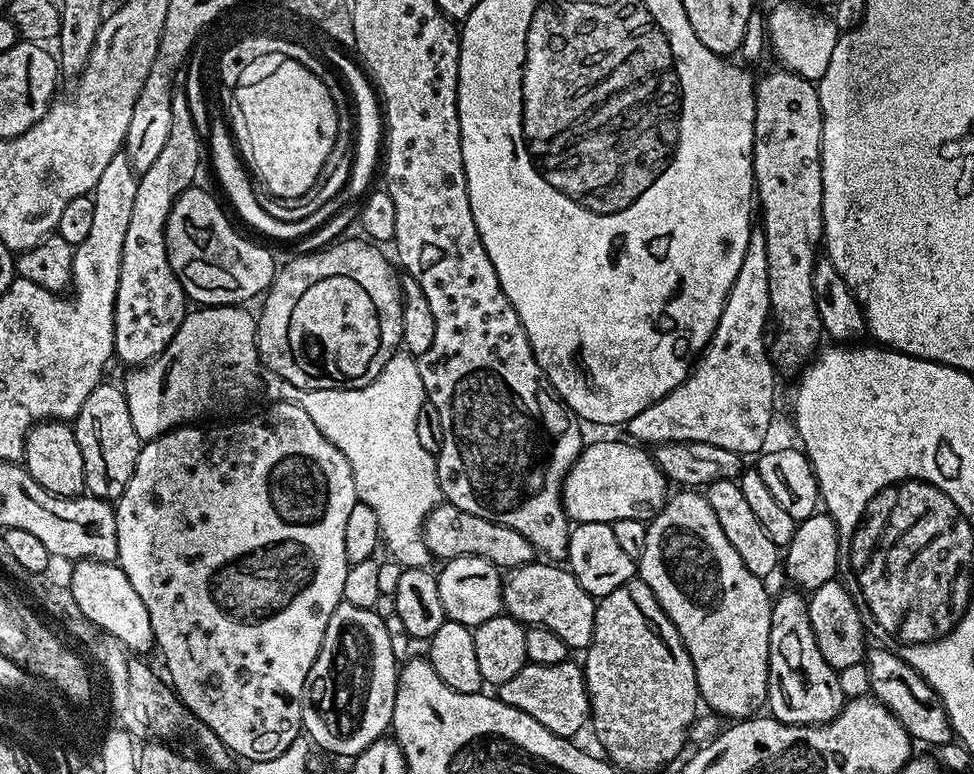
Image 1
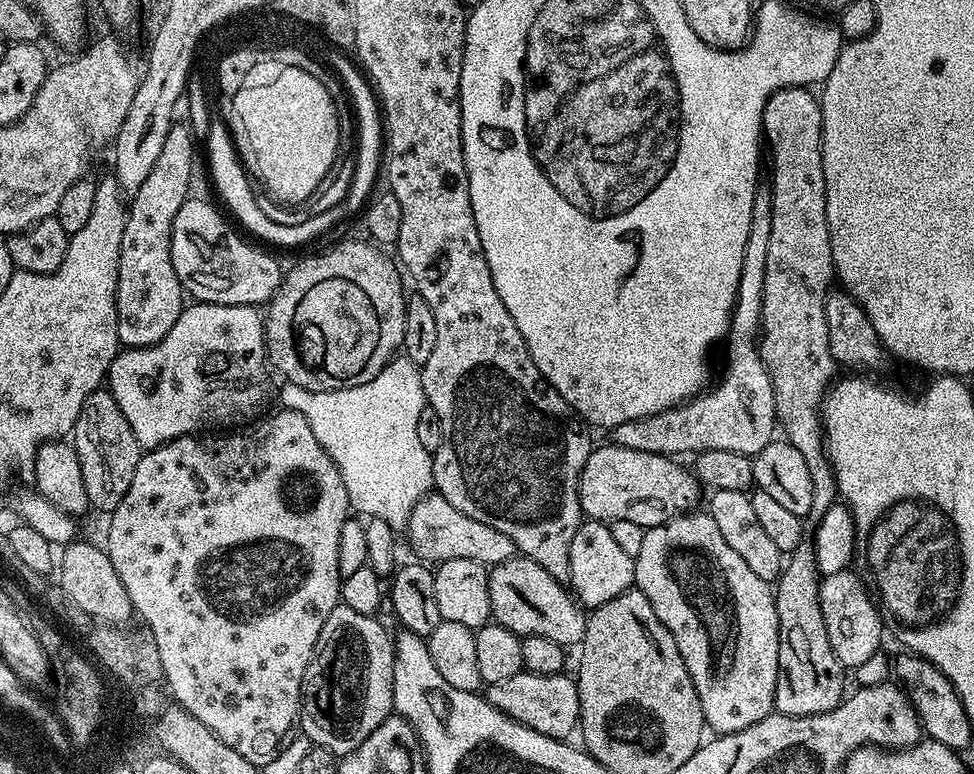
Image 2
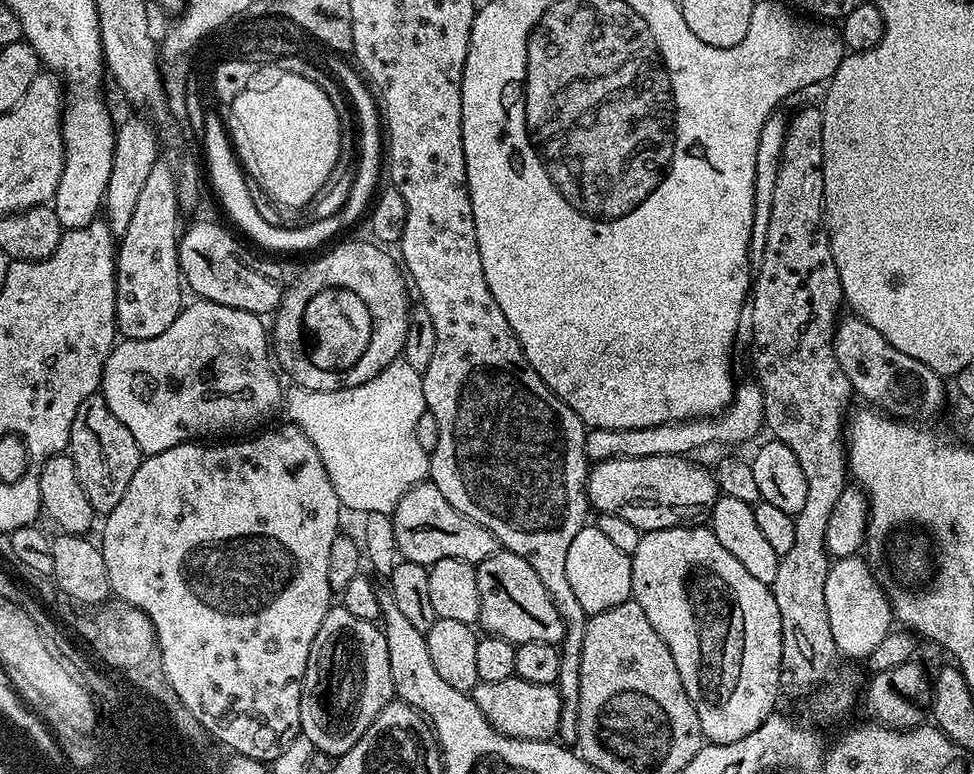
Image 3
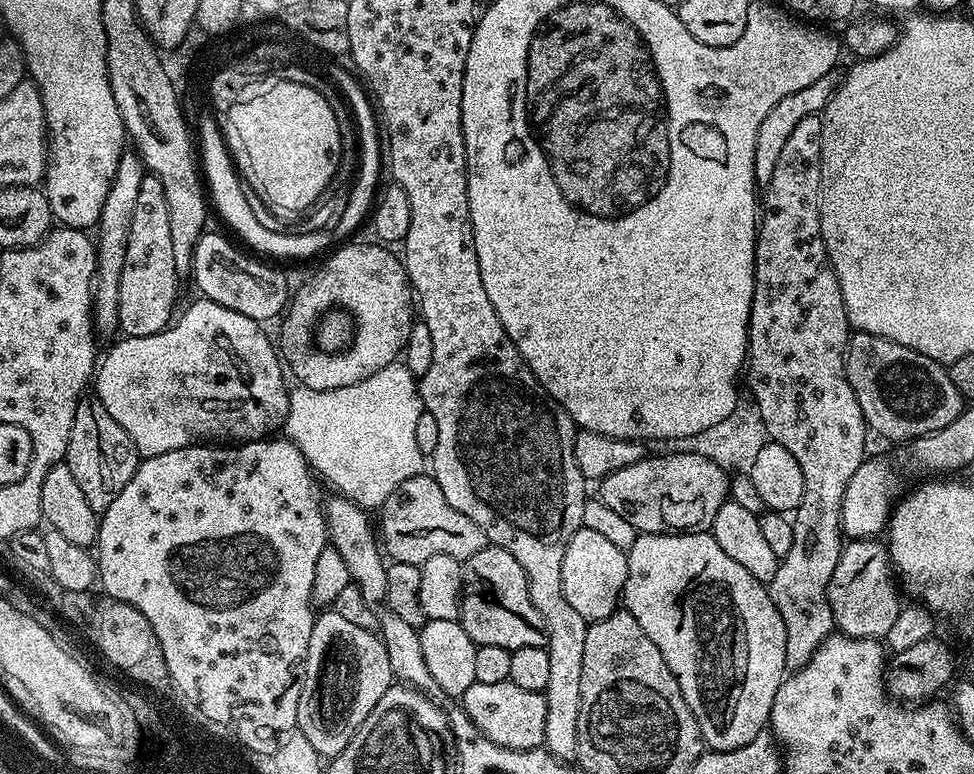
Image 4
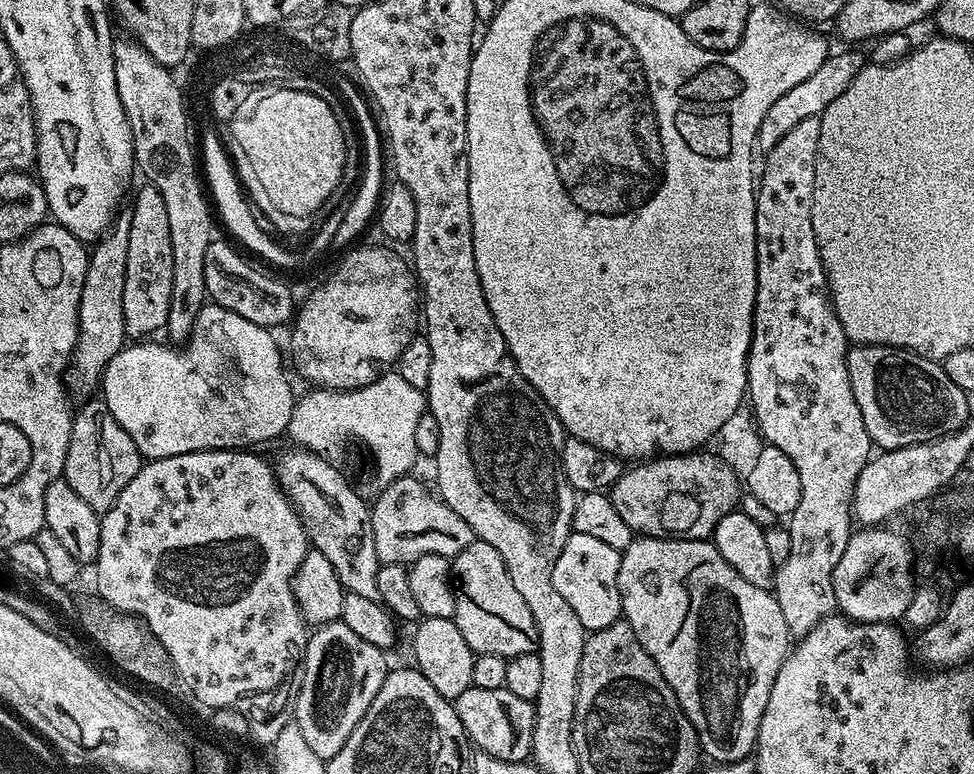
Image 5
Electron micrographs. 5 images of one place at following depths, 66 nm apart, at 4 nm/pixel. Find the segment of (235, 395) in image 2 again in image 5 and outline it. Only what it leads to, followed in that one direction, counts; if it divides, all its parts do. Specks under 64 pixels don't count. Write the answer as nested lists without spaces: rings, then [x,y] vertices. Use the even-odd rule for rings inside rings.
[[[205,303],[204,308],[199,311],[198,319],[194,324],[194,330],[188,336],[184,345],[158,344],[154,342],[155,340],[142,340],[125,345],[124,349],[119,351],[107,363],[101,380],[101,397],[118,424],[130,434],[131,440],[138,446],[141,457],[148,460],[176,457],[178,454],[199,452],[206,449],[231,448],[233,450],[244,450],[257,447],[256,444],[264,444],[267,440],[274,439],[275,436],[283,437],[287,433],[292,405],[294,403],[292,388],[288,385],[288,376],[284,373],[283,362],[280,361],[280,348],[276,345],[276,340],[272,336],[275,335],[269,329],[258,326],[246,318],[242,318],[242,314],[234,314],[220,304]]]

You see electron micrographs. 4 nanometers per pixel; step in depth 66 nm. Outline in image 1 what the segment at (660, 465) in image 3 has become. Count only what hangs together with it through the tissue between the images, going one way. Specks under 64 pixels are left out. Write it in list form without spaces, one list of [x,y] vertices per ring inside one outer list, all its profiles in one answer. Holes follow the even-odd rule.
[[[621,440],[585,443],[580,456],[564,476],[564,509],[576,524],[610,524],[622,518],[651,521],[664,509],[670,495],[670,481],[641,445]]]

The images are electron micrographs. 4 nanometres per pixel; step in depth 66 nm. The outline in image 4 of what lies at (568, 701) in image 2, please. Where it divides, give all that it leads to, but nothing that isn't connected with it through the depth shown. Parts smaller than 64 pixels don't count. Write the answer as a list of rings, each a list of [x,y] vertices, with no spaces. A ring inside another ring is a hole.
[[[508,679],[502,682],[476,682],[462,698],[462,710],[490,742],[506,750],[534,750],[544,743],[546,698],[543,692],[522,690]]]

